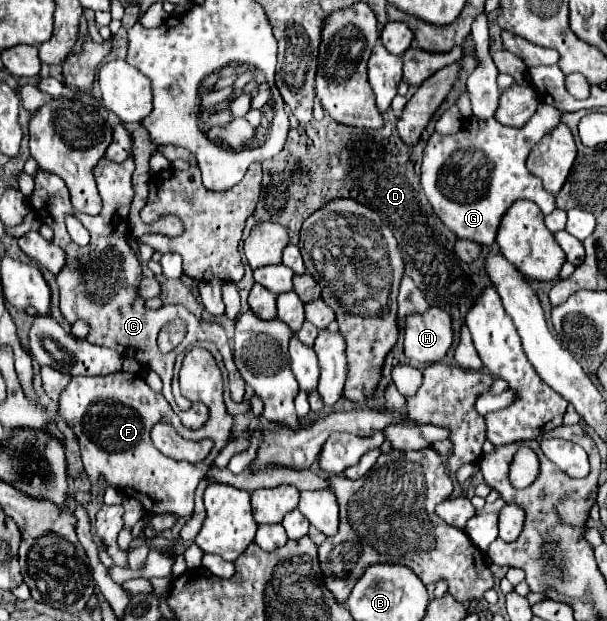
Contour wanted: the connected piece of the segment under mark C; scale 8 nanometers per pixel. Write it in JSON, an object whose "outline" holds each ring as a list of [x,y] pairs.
{"outline":[[[128,157],[122,163],[114,163],[114,161],[102,158],[94,167],[93,175],[96,183],[98,183],[98,193],[100,193],[104,205],[96,217],[86,215],[86,213],[76,213],[76,217],[82,221],[82,225],[90,231],[90,243],[86,247],[72,243],[72,239],[66,231],[66,225],[64,225],[64,215],[72,213],[70,193],[68,193],[64,179],[54,175],[54,173],[42,171],[42,169],[36,171],[34,191],[30,195],[30,203],[36,211],[36,215],[40,217],[40,221],[44,221],[52,227],[52,231],[54,231],[52,241],[60,249],[64,249],[64,253],[66,253],[66,265],[56,275],[56,281],[60,287],[60,311],[68,323],[82,319],[90,325],[90,333],[88,333],[86,341],[90,341],[92,345],[118,349],[120,353],[122,351],[146,353],[148,369],[156,371],[160,375],[160,379],[164,383],[162,395],[166,397],[166,401],[172,405],[172,409],[178,415],[180,415],[180,409],[172,397],[172,387],[170,387],[176,351],[172,355],[158,355],[156,337],[158,337],[160,329],[170,319],[176,319],[176,317],[194,319],[194,343],[196,341],[216,343],[218,351],[222,353],[224,365],[228,369],[230,395],[232,395],[232,399],[236,399],[236,403],[240,403],[244,399],[244,381],[238,375],[238,369],[234,365],[230,341],[228,341],[224,329],[218,323],[208,323],[204,319],[198,319],[186,307],[162,307],[158,311],[146,309],[144,299],[138,295],[138,283],[142,279],[142,267],[140,267],[138,257],[136,257],[136,253],[128,241],[128,209],[130,209],[130,203],[134,197],[132,183],[130,183],[132,171],[134,171],[134,159],[132,157]]]}

